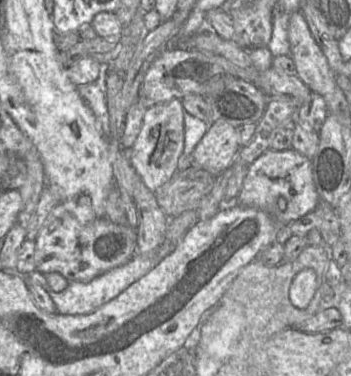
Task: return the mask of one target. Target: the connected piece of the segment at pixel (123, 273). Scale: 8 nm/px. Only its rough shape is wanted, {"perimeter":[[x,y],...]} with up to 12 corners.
{"perimeter":[[165,239],[153,257],[128,263],[89,282],[53,291],[44,274],[28,277],[47,292],[57,313],[86,315],[117,297],[171,253]]}

